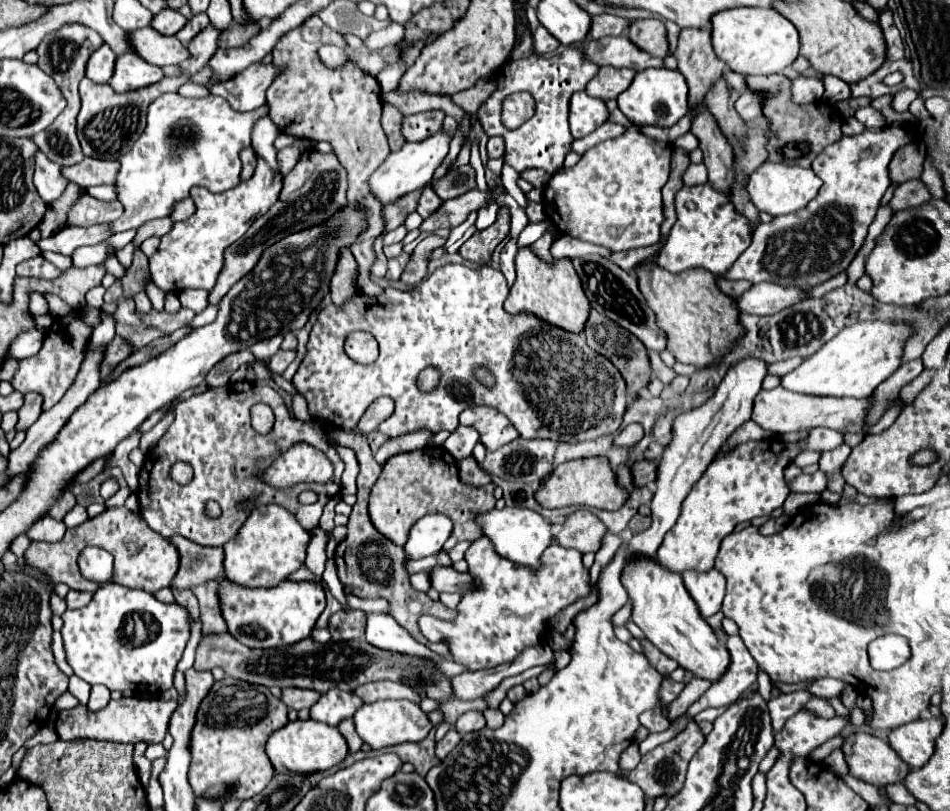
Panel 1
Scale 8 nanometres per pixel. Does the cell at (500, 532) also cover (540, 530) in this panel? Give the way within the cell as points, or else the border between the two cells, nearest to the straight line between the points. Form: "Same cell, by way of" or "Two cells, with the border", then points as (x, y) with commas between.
Same cell, by way of (520, 533)

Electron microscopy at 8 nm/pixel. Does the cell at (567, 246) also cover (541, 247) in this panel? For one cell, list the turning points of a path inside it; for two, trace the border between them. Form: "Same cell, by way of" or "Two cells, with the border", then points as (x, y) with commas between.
Two cells, with the border (553, 258), (550, 255), (550, 246), (560, 233)

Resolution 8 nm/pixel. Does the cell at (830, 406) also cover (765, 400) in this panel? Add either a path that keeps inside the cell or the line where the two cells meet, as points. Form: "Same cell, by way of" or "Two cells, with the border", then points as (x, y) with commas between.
Same cell, by way of (798, 411)

